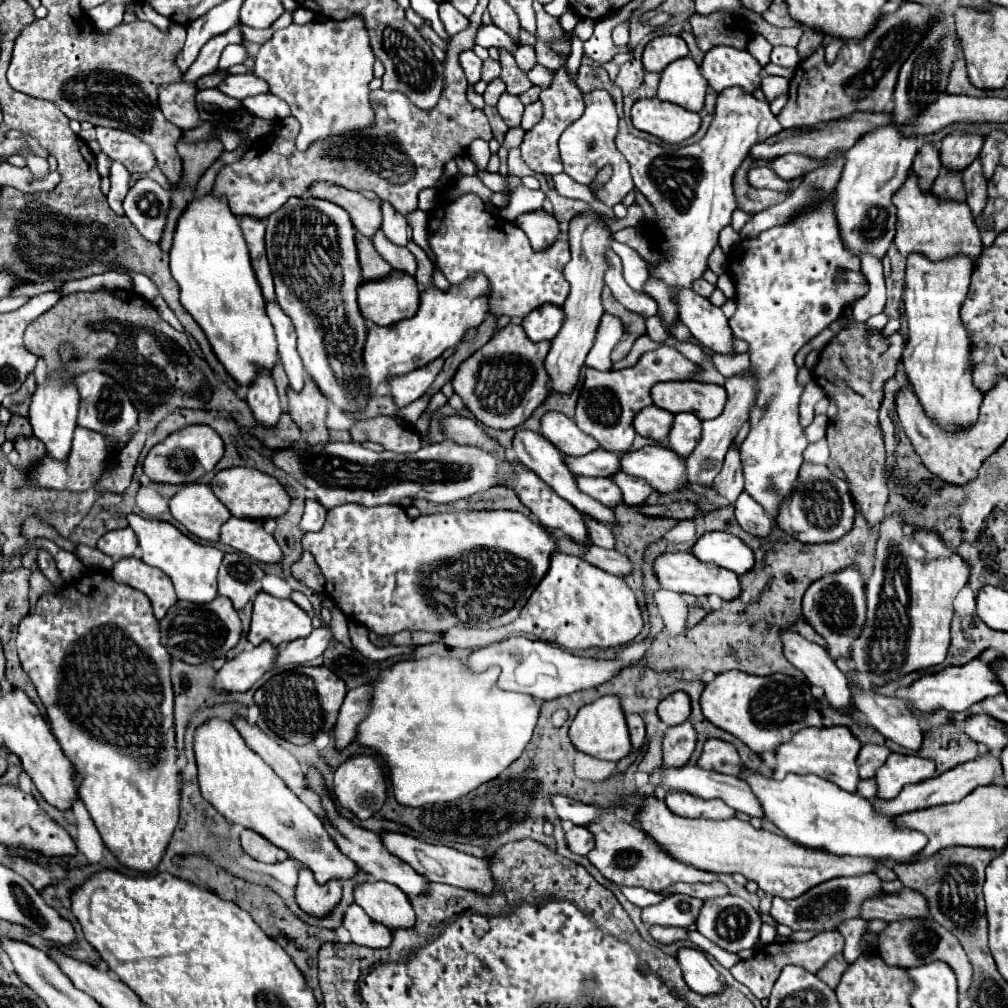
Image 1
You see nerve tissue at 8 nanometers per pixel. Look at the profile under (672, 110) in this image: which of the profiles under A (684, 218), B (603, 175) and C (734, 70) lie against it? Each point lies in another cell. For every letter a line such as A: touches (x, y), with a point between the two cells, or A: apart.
A: touches (673, 145)
B: apart
C: apart

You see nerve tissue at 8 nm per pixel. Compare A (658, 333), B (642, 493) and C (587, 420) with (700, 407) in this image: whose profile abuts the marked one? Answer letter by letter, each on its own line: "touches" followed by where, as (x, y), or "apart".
A: apart
B: apart
C: touches (666, 381)

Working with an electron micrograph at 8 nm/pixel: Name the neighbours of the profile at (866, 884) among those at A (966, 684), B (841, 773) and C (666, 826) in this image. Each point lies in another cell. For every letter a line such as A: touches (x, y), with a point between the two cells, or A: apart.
A: apart
B: apart
C: touches (822, 882)

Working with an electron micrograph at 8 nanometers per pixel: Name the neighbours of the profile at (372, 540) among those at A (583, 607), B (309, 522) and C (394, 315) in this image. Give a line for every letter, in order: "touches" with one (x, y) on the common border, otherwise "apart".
A: touches (536, 586)
B: touches (321, 527)
C: apart

